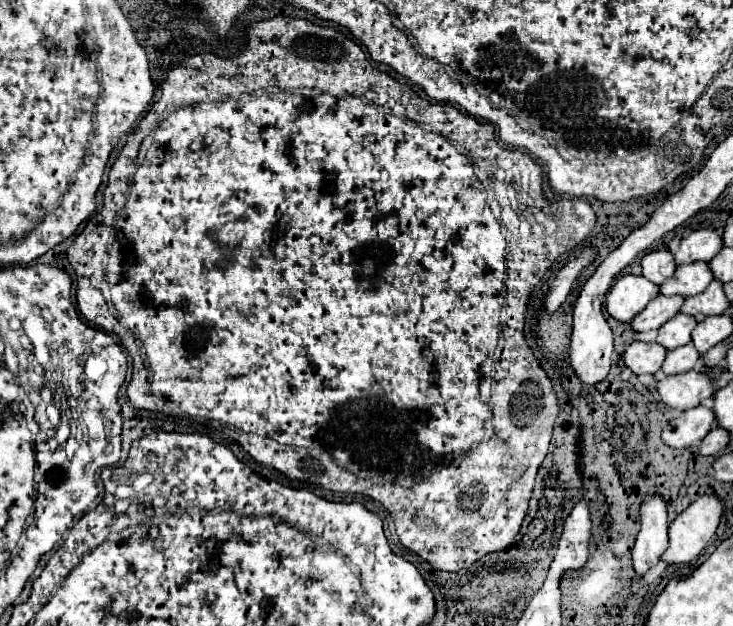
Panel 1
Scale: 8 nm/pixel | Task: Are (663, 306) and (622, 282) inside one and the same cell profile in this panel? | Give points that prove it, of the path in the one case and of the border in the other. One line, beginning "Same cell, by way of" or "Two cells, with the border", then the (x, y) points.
Two cells, with the border (627, 324), (638, 313), (640, 313), (640, 311), (643, 311), (644, 307), (646, 307), (648, 303), (651, 303), (659, 294)

